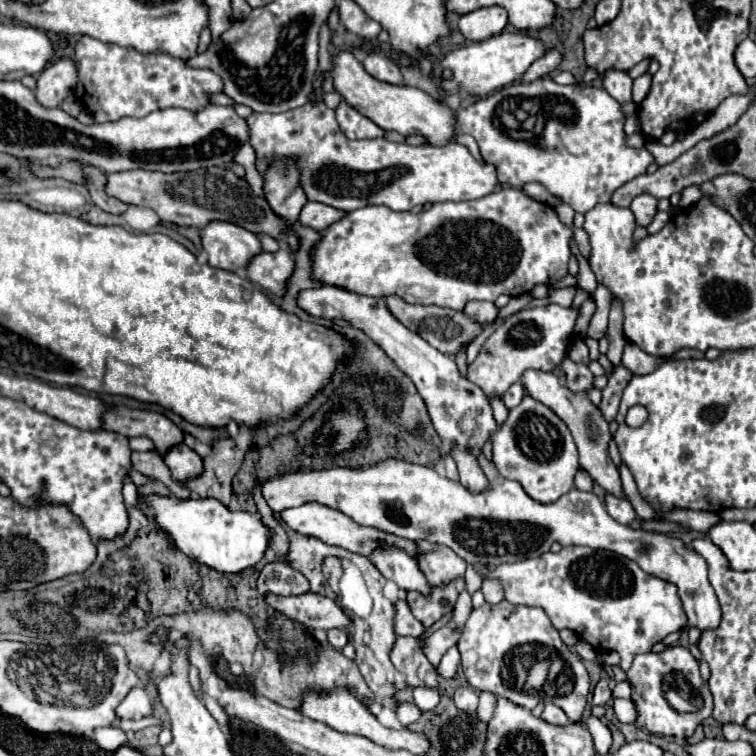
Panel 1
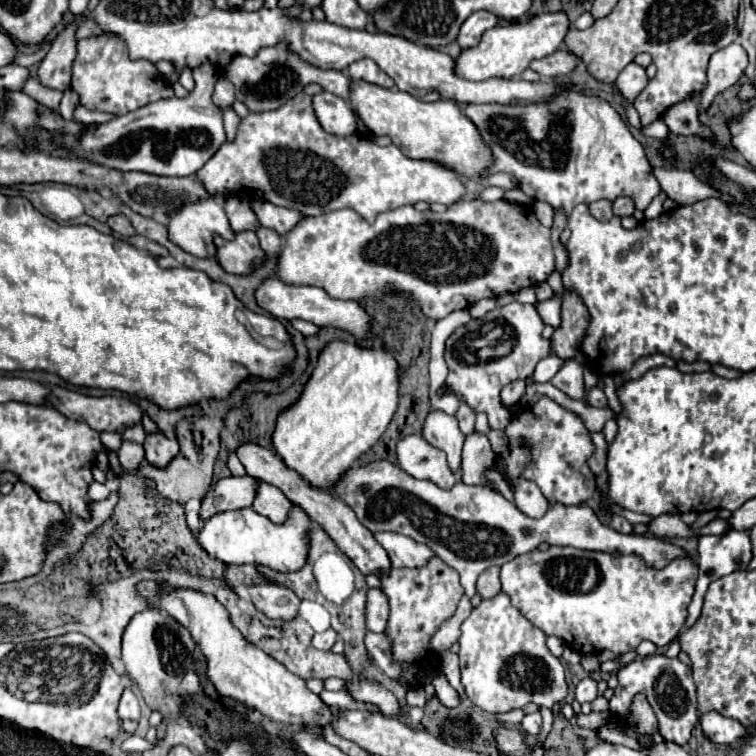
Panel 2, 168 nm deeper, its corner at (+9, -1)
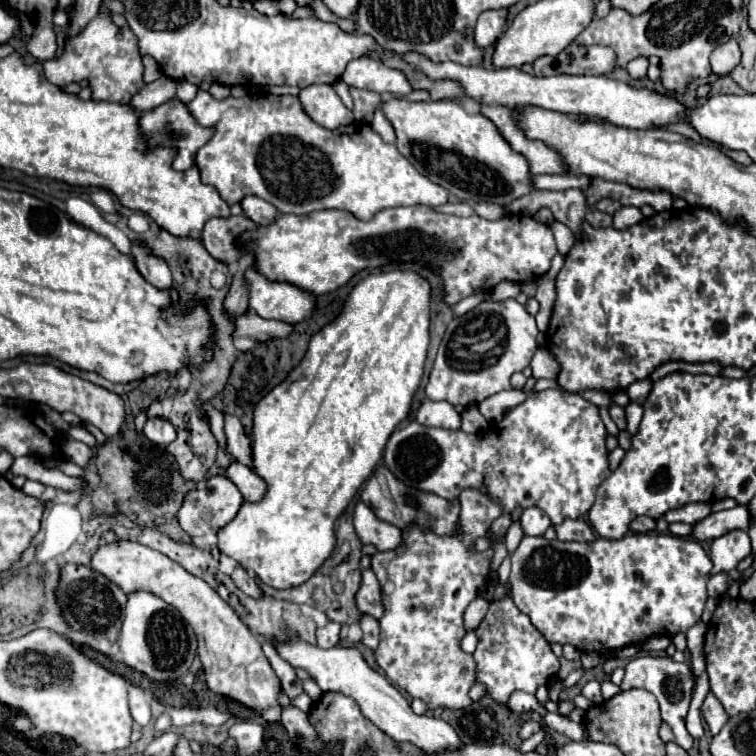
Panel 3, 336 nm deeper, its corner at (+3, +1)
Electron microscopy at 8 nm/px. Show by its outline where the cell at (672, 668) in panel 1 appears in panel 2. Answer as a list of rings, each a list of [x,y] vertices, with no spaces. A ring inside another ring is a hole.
[[[653,654],[645,658],[635,658],[631,664],[627,664],[625,668],[617,672],[617,678],[619,678],[619,686],[615,688],[615,696],[609,700],[611,712],[617,718],[625,720],[627,712],[631,710],[633,692],[643,692],[659,720],[659,726],[657,726],[659,734],[667,742],[675,742],[679,746],[683,746],[689,740],[691,728],[695,728],[695,724],[699,722],[697,690],[695,690],[689,666],[685,666],[679,658],[667,658],[663,654]]]

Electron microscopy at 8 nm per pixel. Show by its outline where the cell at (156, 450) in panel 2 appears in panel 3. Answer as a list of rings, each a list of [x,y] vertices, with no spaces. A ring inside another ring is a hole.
[[[147,418],[147,424],[143,428],[143,434],[147,432],[147,438],[153,440],[153,444],[171,444],[175,440],[175,428],[165,418]]]

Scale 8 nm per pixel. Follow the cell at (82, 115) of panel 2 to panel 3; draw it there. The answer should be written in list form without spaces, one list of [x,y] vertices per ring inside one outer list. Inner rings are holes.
[[[161,76],[159,80],[145,84],[131,100],[131,106],[139,112],[147,112],[153,110],[161,104],[165,104],[167,100],[171,100],[175,96],[175,80],[169,80],[169,76]]]

